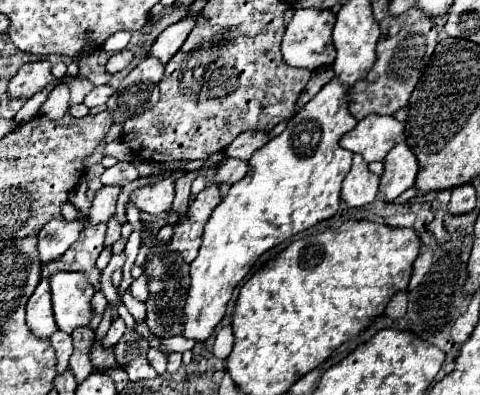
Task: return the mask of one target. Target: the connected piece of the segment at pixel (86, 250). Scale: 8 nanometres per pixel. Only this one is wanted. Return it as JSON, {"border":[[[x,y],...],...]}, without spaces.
{"border":[[[87,224],[81,236],[77,238],[75,244],[61,256],[43,266],[43,276],[61,272],[61,270],[71,270],[71,272],[83,272],[95,286],[99,284],[99,270],[95,268],[95,260],[99,252],[105,248],[105,230],[107,224]]]}

